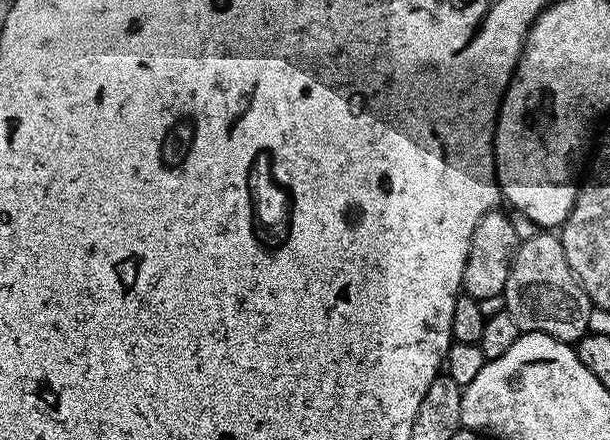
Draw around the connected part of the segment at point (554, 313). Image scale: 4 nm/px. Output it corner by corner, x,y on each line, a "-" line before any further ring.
537,231
533,239
520,241
515,251
515,258
509,271
509,279
505,283
501,294
505,311
513,315
517,327
525,333
544,333
558,341
578,343
589,332
589,315
593,308
587,292
579,286
578,279
569,267
569,259
565,259
565,247
562,240
554,232

